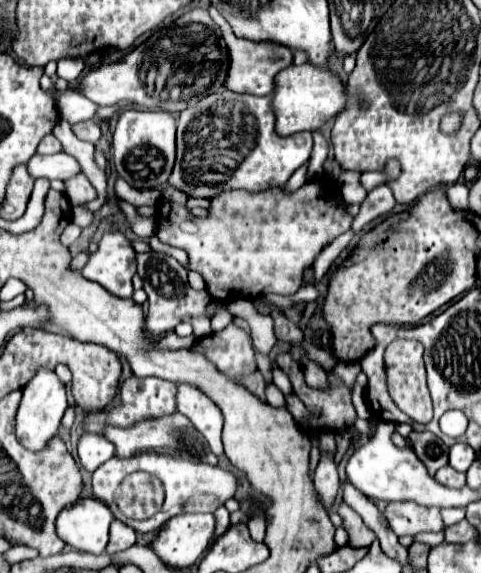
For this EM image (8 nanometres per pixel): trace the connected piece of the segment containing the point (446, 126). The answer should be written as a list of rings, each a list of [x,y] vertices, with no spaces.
[[[451,113],[451,115],[445,115],[443,121],[441,121],[441,131],[443,133],[453,133],[457,127],[461,125],[461,117],[457,113]]]

